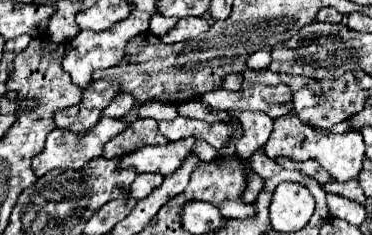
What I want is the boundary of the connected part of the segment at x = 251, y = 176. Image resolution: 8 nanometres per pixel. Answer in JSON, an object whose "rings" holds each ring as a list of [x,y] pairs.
{"rings":[[[243,160],[243,178],[245,178],[245,192],[241,194],[241,202],[247,202],[247,204],[253,204],[255,198],[259,196],[259,192],[263,190],[263,178],[259,174],[253,172],[253,168],[249,166],[249,160]]]}

